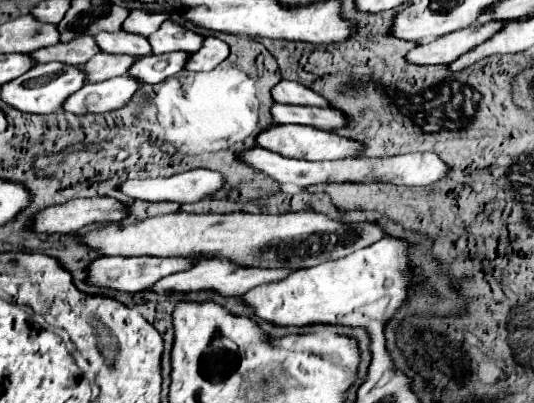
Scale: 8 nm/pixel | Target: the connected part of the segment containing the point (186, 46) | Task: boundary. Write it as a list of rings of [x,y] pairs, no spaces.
[[[168,19],[162,23],[162,27],[156,33],[152,33],[148,37],[148,41],[152,45],[154,55],[162,55],[162,53],[170,53],[170,51],[194,53],[202,47],[204,37],[200,33],[194,33],[194,31],[186,29],[184,25]]]

